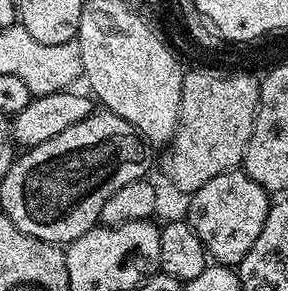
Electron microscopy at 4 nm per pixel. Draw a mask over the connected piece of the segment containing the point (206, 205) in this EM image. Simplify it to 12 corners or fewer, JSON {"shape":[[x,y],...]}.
{"shape":[[242,169],[191,192],[186,221],[217,264],[250,253],[270,193]]}

